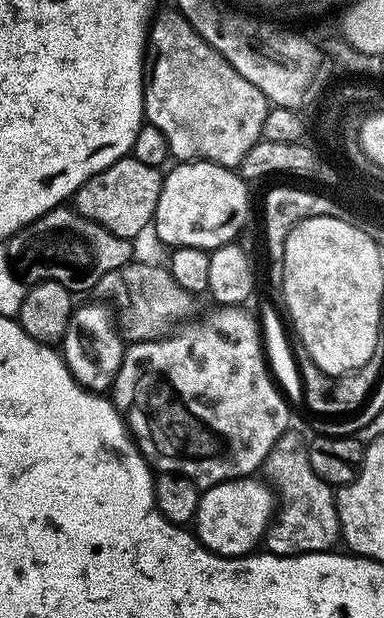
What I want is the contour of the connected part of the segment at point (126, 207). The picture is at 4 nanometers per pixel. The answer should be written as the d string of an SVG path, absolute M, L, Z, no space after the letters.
M130 154L114 162L106 170L94 174L76 191L74 207L82 218L98 222L110 234L123 240L135 241L136 235L156 219L156 207L164 185L160 168L146 166Z

